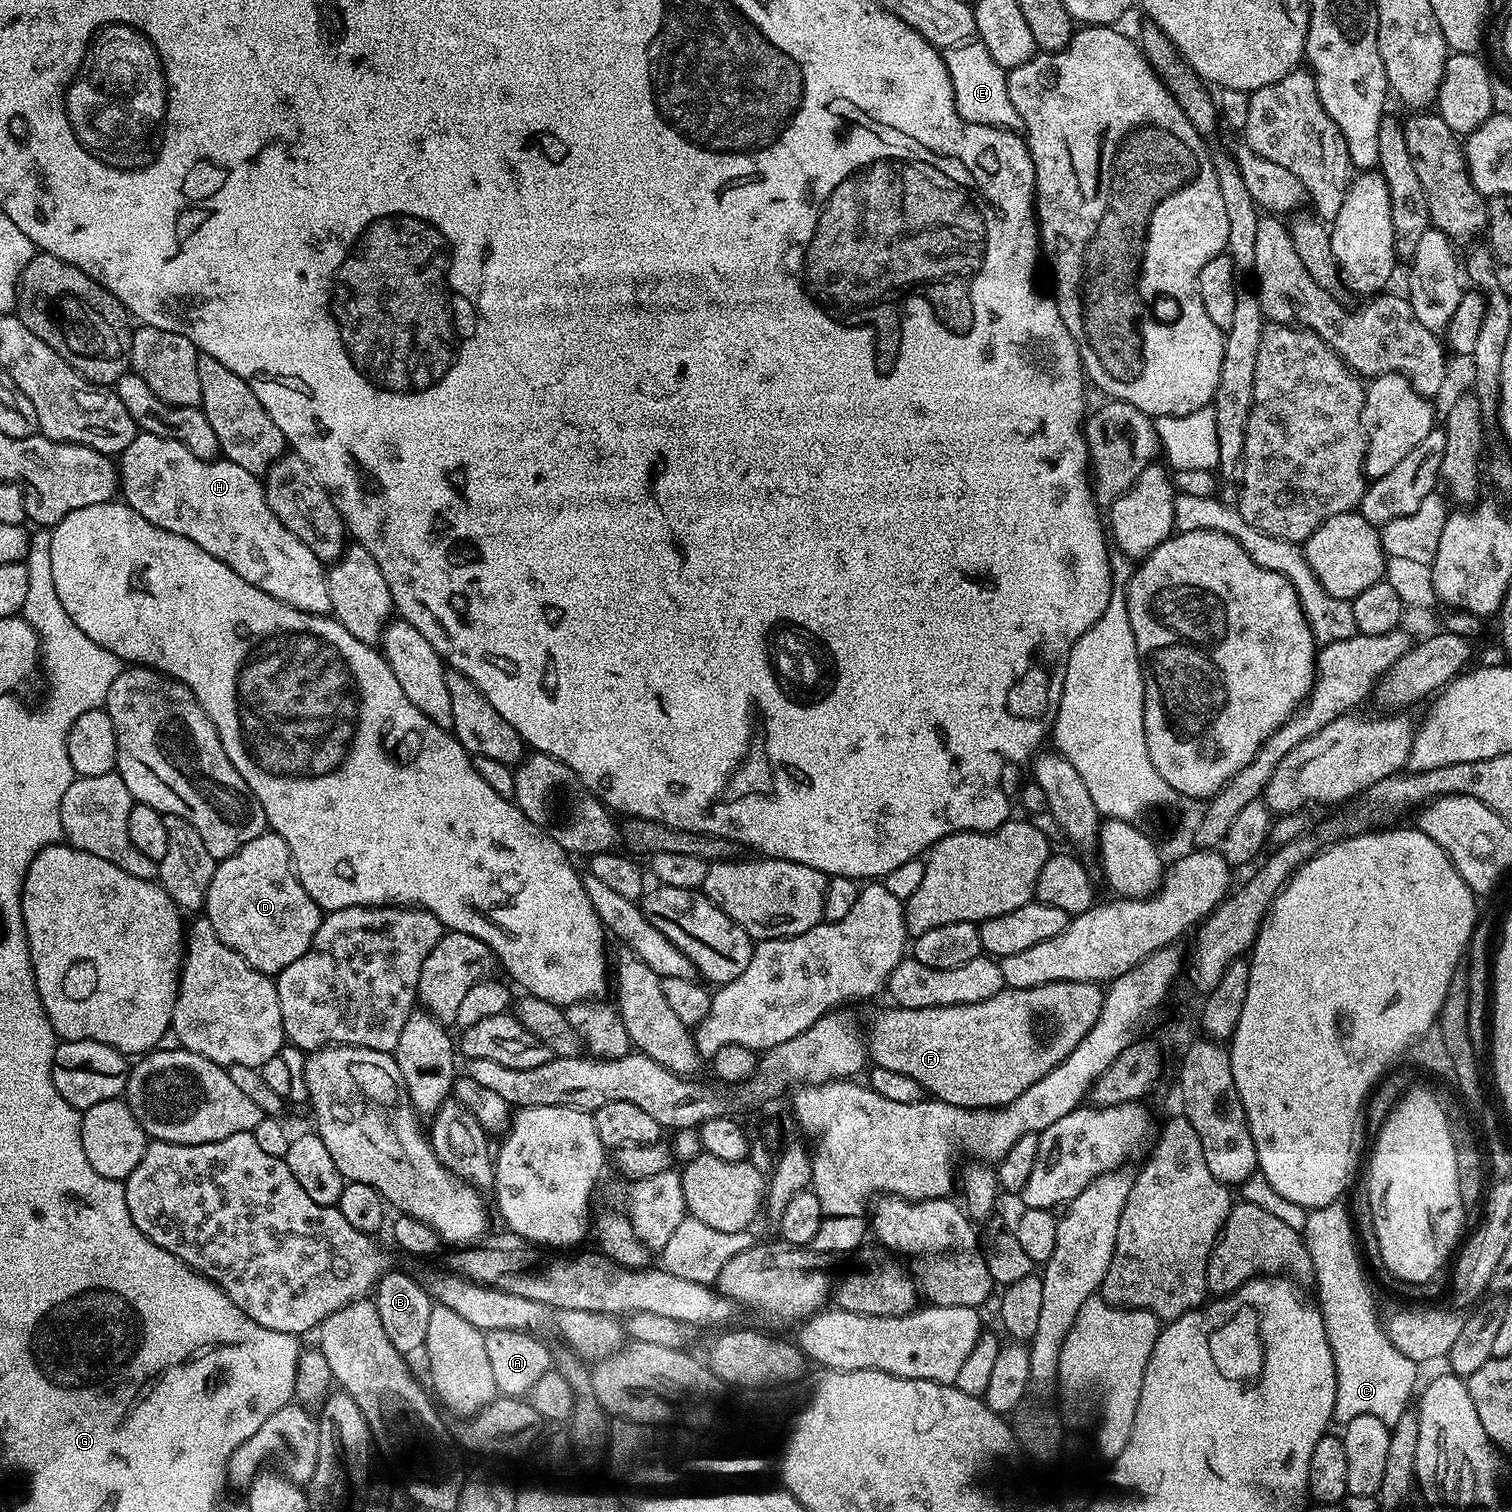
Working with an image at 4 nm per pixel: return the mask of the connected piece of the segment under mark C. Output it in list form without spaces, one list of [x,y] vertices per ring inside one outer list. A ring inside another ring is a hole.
[[[1343,1203],[1327,1204],[1321,1208],[1313,1208],[1306,1218],[1306,1226],[1302,1233],[1304,1244],[1312,1259],[1316,1292],[1320,1295],[1318,1311],[1324,1320],[1326,1338],[1330,1342],[1330,1350],[1334,1358],[1336,1371],[1336,1401],[1332,1411],[1332,1419],[1337,1425],[1349,1424],[1354,1418],[1362,1414],[1370,1414],[1374,1418],[1382,1418],[1389,1426],[1396,1424],[1402,1414],[1409,1411],[1414,1400],[1416,1388],[1417,1364],[1402,1350],[1390,1342],[1388,1333],[1382,1327],[1381,1317],[1376,1317],[1376,1300],[1372,1297],[1372,1288],[1368,1285],[1368,1276],[1364,1273],[1365,1261],[1362,1259],[1361,1249],[1358,1247],[1358,1233],[1354,1227],[1354,1217]]]

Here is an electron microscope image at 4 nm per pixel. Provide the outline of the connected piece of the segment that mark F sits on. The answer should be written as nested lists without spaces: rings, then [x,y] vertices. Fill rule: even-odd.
[[[1054,982],[1033,988],[1005,987],[994,998],[973,1004],[937,1008],[884,1008],[866,1030],[866,1052],[877,1068],[898,1070],[914,1078],[929,1097],[959,1108],[999,1108],[1018,1098],[1038,1078],[1046,1078],[1090,1034],[1104,1005],[1105,989],[1099,983]]]

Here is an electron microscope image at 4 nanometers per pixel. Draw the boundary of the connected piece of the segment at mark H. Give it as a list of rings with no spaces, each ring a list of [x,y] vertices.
[[[137,431],[134,442],[118,456],[118,476],[122,481],[122,496],[146,522],[156,524],[162,530],[190,538],[206,554],[214,554],[218,562],[226,562],[238,578],[246,578],[250,586],[258,586],[270,598],[278,598],[286,606],[294,606],[303,612],[322,616],[332,611],[328,574],[325,565],[270,510],[264,497],[264,485],[261,477],[250,470],[242,470],[234,462],[223,458],[203,460],[177,440],[167,440],[158,434]]]

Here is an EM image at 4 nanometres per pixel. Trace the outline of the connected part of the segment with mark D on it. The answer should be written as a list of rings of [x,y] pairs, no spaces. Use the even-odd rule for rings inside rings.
[[[271,830],[217,863],[203,911],[223,944],[230,946],[251,968],[273,978],[310,950],[322,919],[321,908],[296,877],[286,842]]]

